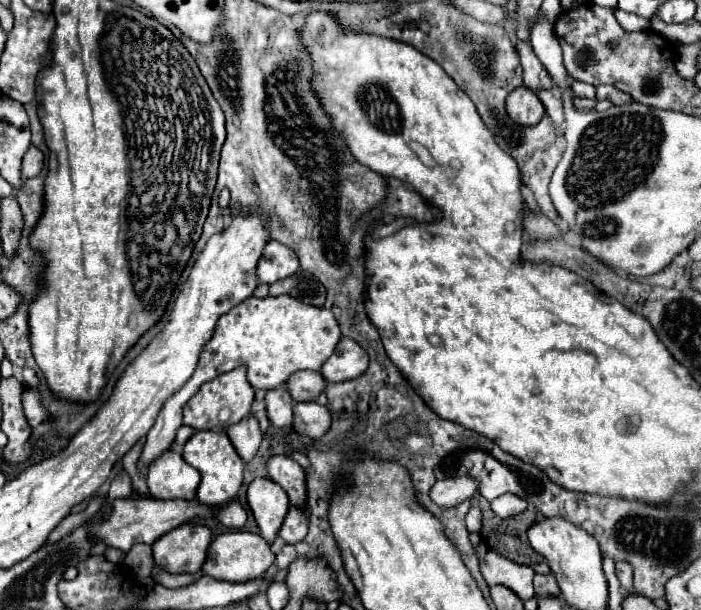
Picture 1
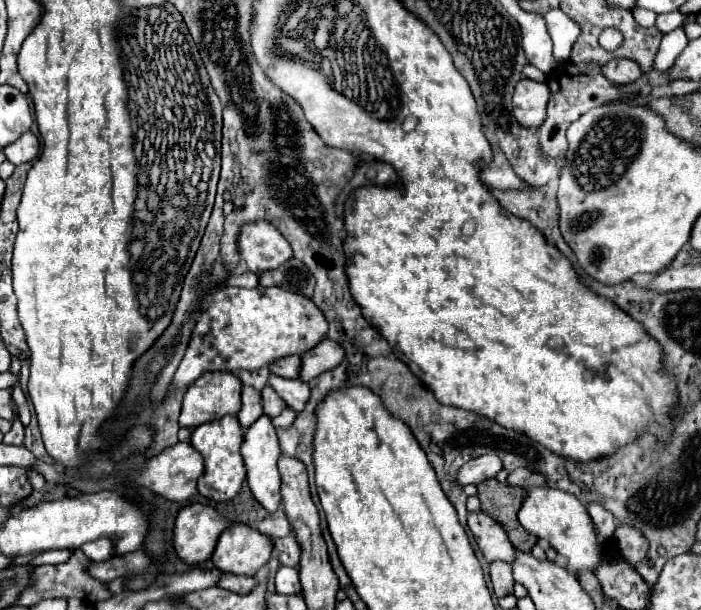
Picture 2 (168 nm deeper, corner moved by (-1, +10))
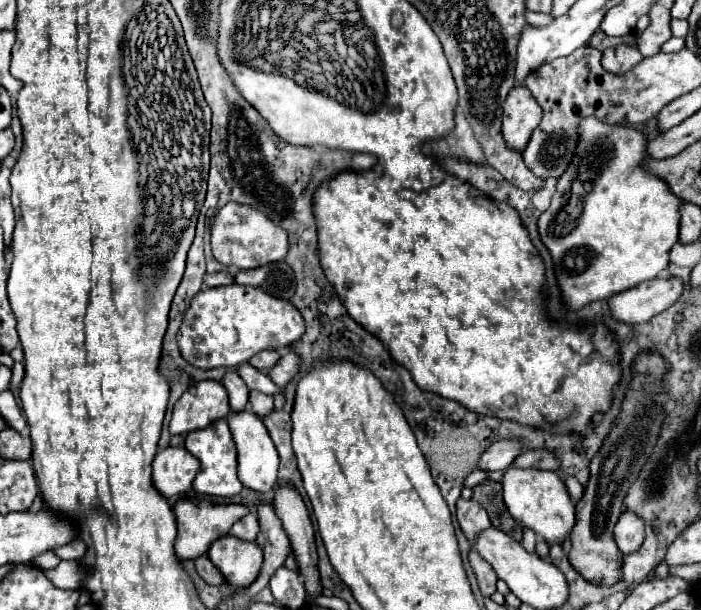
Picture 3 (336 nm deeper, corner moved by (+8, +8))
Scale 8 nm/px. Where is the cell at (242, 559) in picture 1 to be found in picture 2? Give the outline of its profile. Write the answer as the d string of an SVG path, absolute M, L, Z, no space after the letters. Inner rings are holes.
M230 525L218 537L210 557L214 567L234 575L256 575L272 555L272 539L248 525Z

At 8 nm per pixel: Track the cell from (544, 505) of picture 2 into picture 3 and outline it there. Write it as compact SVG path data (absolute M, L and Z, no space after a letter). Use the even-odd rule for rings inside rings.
M507 469L503 475L503 501L523 527L531 527L537 535L543 535L549 545L565 541L575 525L575 505L565 489L565 483L559 479L555 471L539 471L539 469Z

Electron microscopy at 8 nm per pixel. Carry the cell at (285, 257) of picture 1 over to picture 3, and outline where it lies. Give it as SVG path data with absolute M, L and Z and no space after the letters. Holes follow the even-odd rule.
M227 203L223 205L213 221L211 221L211 251L213 257L227 265L237 269L255 269L265 263L279 261L287 255L287 231L283 231L279 225L271 223L267 215L261 211L241 205L241 203Z

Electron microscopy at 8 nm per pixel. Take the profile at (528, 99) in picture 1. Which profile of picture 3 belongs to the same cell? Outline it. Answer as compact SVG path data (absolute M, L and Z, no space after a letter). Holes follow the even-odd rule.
M525 85L513 87L503 105L503 125L501 133L509 149L523 151L529 143L531 131L541 121L541 107L533 101Z

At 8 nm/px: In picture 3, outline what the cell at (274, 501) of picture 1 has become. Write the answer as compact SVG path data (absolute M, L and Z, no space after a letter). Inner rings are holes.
M245 409L241 413L229 413L227 415L227 423L231 427L235 445L237 445L237 461L239 461L239 479L245 487L259 491L259 493L267 493L271 487L275 487L277 483L277 469L279 469L279 455L277 449L267 433L267 427L263 425L261 417L255 415L253 411Z

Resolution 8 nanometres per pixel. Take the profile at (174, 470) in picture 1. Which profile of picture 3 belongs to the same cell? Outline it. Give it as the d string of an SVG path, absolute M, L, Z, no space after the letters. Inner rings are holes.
M185 447L159 449L153 461L153 483L163 497L183 495L191 491L197 471L199 461Z

